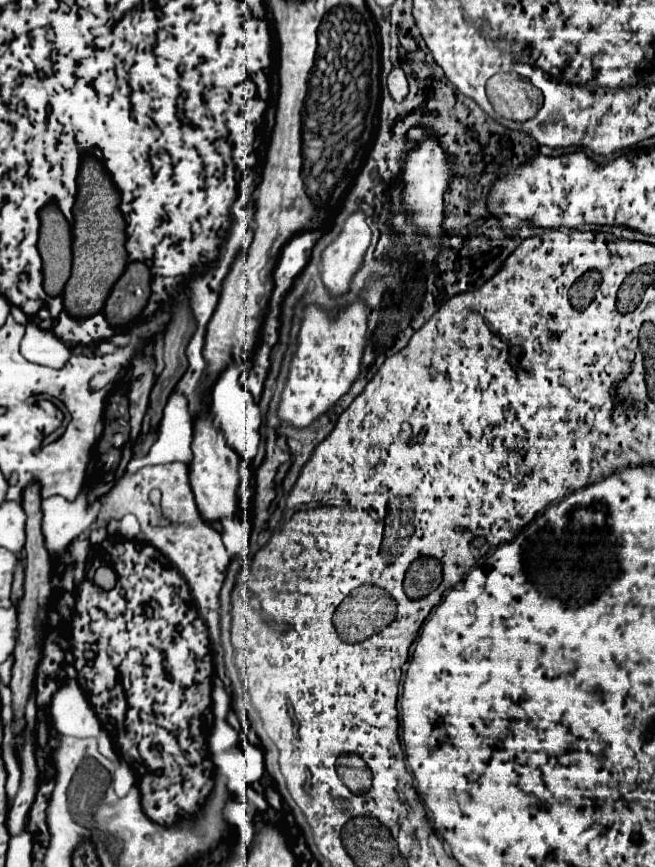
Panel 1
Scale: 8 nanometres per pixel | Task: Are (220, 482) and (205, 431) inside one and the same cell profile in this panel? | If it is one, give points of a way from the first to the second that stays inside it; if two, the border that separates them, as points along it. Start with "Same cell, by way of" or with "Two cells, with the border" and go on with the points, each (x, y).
Same cell, by way of (218, 482)

